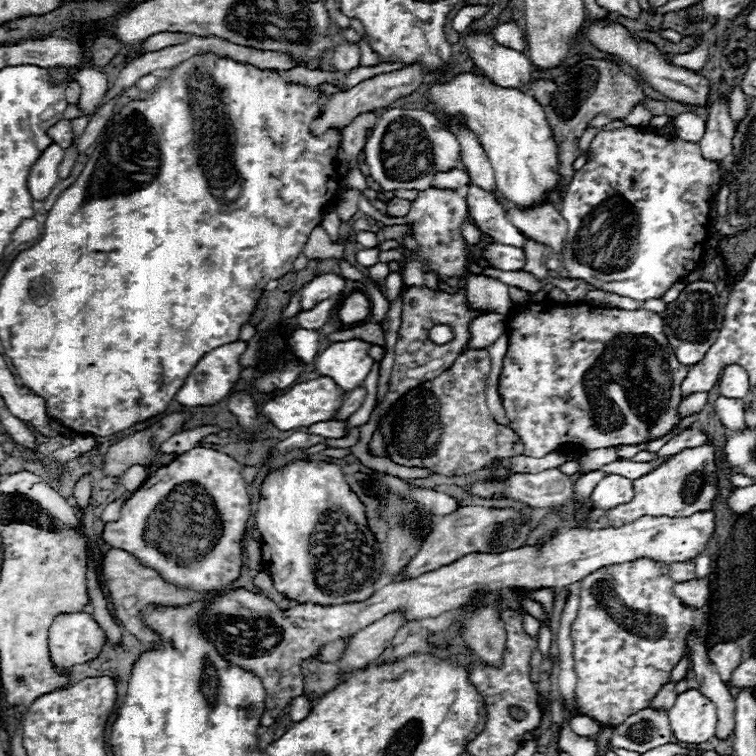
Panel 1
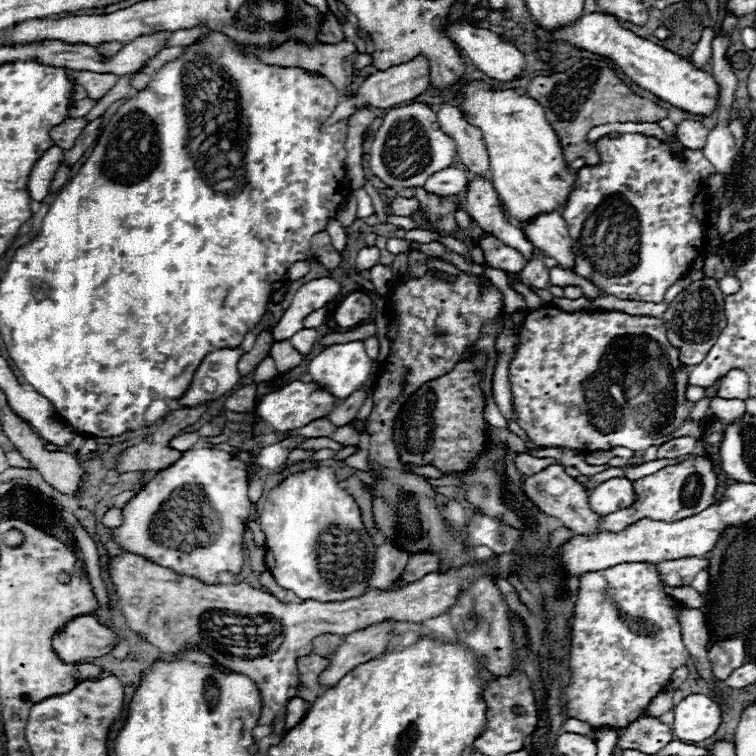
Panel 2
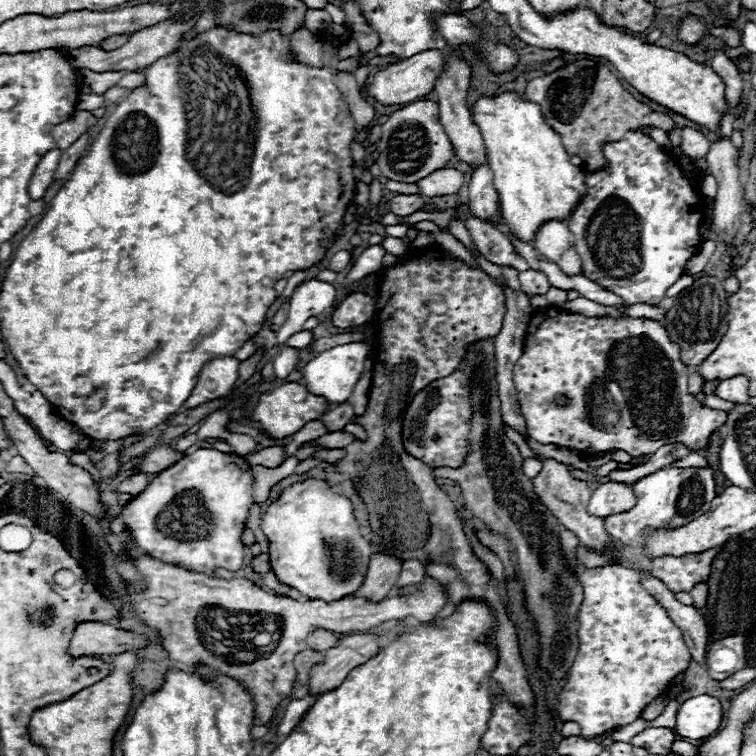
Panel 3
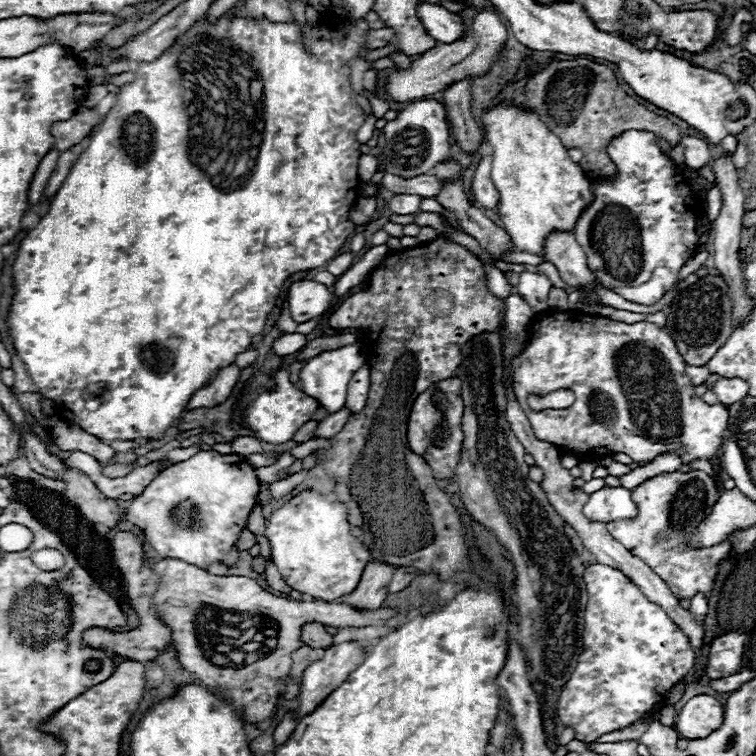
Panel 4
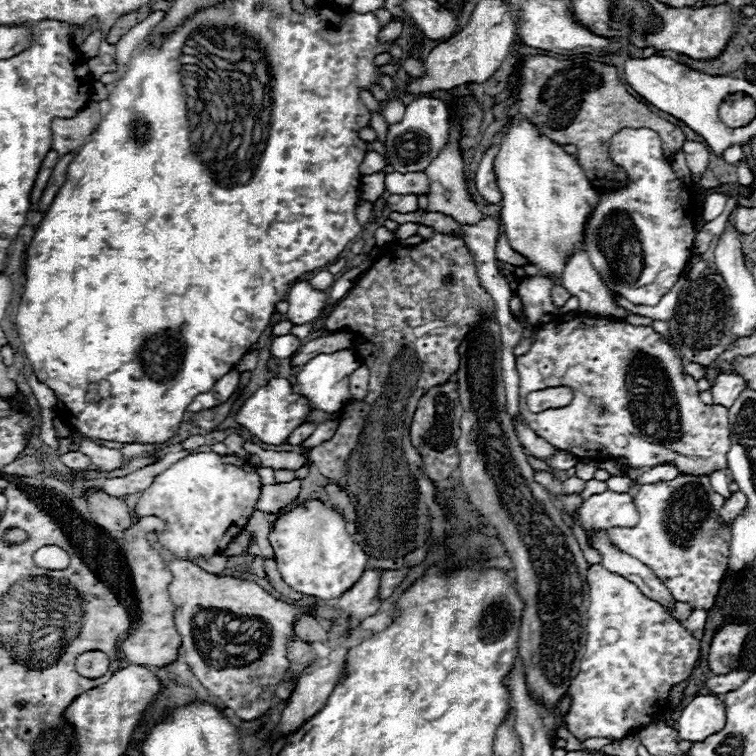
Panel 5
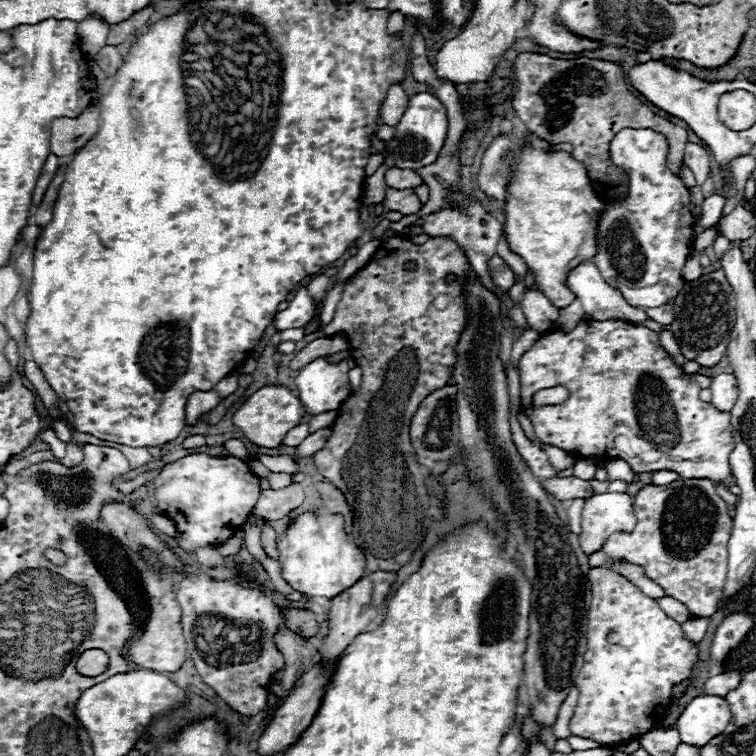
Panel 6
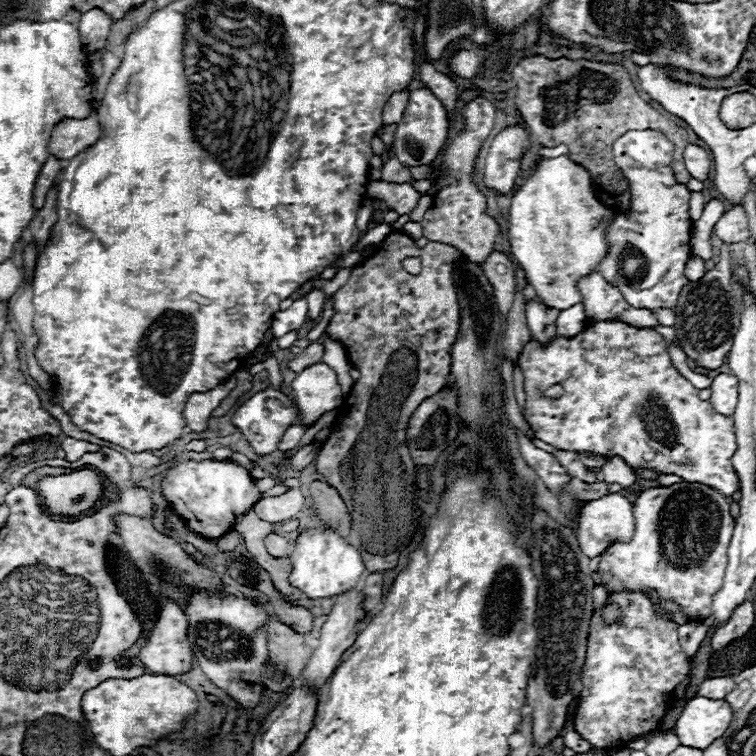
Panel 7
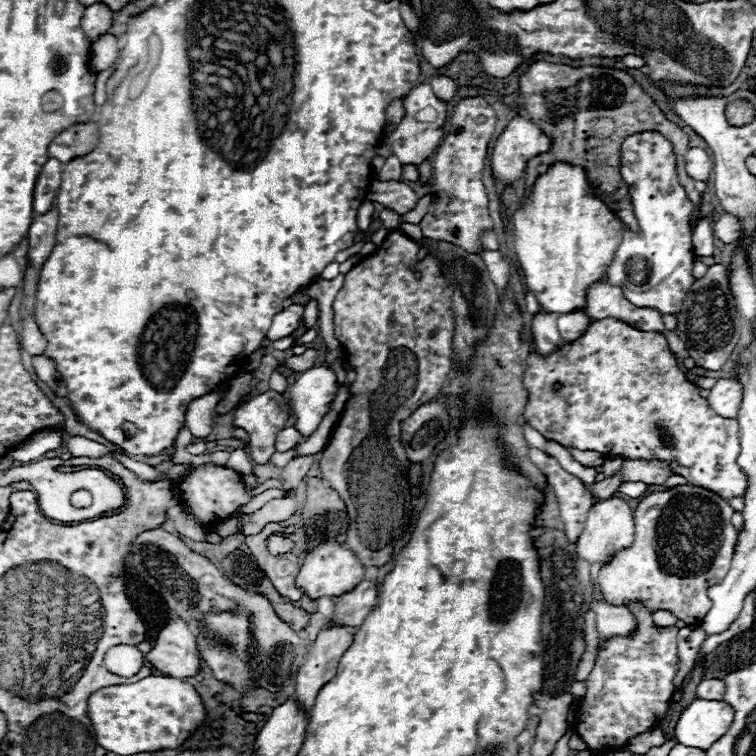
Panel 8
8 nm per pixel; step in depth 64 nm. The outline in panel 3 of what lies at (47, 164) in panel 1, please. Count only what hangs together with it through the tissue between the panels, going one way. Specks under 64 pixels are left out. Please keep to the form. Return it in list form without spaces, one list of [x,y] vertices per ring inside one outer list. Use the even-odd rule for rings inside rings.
[[[52,148],[36,164],[34,174],[30,178],[30,184],[28,184],[28,194],[30,194],[32,200],[40,200],[46,194],[46,188],[50,186],[50,182],[54,178],[54,172],[58,168],[60,156],[62,156],[62,150],[60,148]]]

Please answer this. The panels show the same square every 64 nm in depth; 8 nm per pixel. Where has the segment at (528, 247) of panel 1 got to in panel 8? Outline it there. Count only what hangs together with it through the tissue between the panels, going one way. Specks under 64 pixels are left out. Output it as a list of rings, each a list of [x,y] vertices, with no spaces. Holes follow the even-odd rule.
[[[540,310],[532,318],[532,340],[534,340],[536,350],[542,354],[554,352],[564,342],[558,334],[556,318],[558,318],[558,314],[546,312],[546,310]]]

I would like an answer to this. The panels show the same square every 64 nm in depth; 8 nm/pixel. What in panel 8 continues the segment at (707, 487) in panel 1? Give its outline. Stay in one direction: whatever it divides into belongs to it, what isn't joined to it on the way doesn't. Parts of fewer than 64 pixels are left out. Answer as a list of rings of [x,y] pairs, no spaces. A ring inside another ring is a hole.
[[[694,484],[674,486],[664,492],[646,494],[634,510],[636,536],[632,546],[618,550],[612,556],[612,560],[600,568],[596,576],[596,584],[602,588],[606,602],[624,604],[628,600],[642,600],[652,612],[668,610],[686,624],[702,622],[712,606],[708,598],[708,588],[724,580],[732,562],[736,536],[738,536],[736,528],[730,522],[732,512],[734,512],[732,506],[722,496]]]

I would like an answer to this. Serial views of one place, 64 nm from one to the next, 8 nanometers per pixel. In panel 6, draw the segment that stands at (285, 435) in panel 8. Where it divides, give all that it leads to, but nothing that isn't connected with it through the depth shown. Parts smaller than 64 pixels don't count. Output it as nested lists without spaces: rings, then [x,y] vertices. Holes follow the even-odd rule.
[[[298,424],[298,428],[292,428],[292,430],[286,434],[286,438],[282,440],[282,444],[284,444],[284,446],[298,446],[308,434],[310,434],[308,424]]]

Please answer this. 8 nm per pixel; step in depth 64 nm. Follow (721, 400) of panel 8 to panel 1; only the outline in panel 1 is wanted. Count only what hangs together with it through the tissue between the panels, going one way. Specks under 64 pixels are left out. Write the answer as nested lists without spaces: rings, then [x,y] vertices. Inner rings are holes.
[[[738,364],[726,366],[720,376],[720,394],[728,398],[744,398],[748,390],[750,390],[750,382],[746,370]]]

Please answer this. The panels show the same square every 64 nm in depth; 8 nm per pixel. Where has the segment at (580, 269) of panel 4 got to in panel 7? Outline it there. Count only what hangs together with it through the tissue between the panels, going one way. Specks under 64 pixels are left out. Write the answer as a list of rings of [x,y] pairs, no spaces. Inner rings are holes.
[[[598,272],[580,278],[576,288],[582,294],[582,306],[590,320],[622,320],[626,324],[634,324],[636,328],[658,326],[658,320],[650,310],[630,306],[622,298],[620,290],[608,284]]]

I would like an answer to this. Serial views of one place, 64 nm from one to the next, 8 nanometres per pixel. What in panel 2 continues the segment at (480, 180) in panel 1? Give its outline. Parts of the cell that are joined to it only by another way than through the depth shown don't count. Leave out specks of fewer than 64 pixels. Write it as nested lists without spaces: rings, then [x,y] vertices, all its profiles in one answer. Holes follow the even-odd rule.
[[[444,102],[438,110],[438,124],[456,140],[458,162],[466,166],[466,172],[470,176],[486,176],[490,172],[490,164],[480,130],[468,124],[464,114],[448,102]]]

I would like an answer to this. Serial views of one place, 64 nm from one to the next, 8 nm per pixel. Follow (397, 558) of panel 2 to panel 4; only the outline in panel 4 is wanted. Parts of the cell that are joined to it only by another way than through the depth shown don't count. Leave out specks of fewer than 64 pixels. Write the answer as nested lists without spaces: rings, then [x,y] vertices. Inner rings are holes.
[[[372,560],[366,566],[366,572],[362,574],[358,588],[352,594],[344,596],[342,602],[354,604],[358,608],[380,608],[388,596],[388,584],[394,572],[396,572],[396,566]]]

